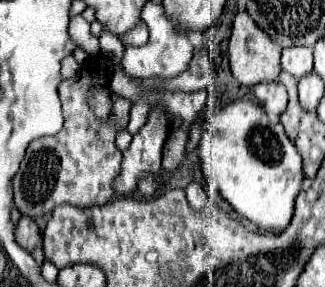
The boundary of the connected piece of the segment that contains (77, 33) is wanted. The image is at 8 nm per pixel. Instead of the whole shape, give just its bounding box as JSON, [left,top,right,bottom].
[70,16,100,52]

